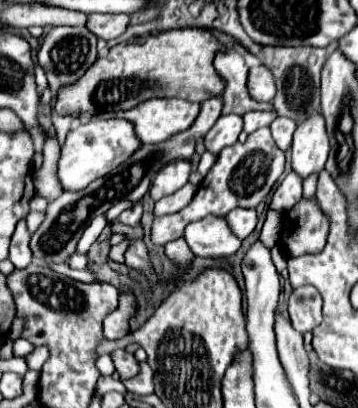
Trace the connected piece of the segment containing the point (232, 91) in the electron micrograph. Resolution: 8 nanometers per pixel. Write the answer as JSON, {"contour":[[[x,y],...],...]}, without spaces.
{"contour":[[[227,43],[227,49],[219,53],[219,57],[215,57],[215,69],[227,81],[227,89],[223,93],[223,101],[225,101],[223,113],[245,115],[247,109],[259,109],[259,111],[275,109],[271,103],[257,103],[253,97],[249,97],[247,91],[249,69],[243,57],[233,49],[233,43]]]}

